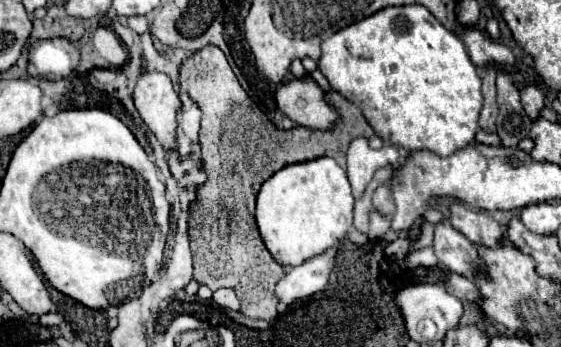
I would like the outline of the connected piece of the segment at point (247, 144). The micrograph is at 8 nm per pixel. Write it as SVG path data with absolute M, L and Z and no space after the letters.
M206 46L192 56L188 56L180 66L180 86L192 96L192 100L202 110L202 128L200 128L200 148L202 148L202 162L208 174L204 186L198 188L198 196L190 206L190 220L188 220L188 234L190 234L190 248L194 256L194 280L206 284L210 290L218 288L234 288L238 300L242 302L240 312L250 318L264 318L272 322L278 316L276 300L276 284L284 278L284 266L278 264L268 248L264 246L258 226L256 226L256 196L260 186L280 168L296 162L314 160L318 156L330 156L340 166L346 166L346 150L350 144L350 126L342 124L330 132L314 132L302 126L292 130L278 130L250 100L250 96L240 86L238 78L234 76L226 56L218 46Z

